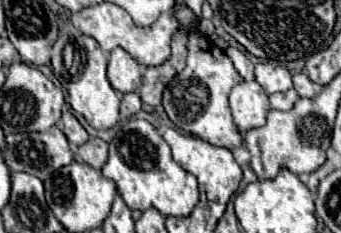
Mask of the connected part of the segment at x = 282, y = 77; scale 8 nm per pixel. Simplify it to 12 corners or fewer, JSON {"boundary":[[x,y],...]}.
{"boundary":[[272,63],[256,65],[266,95],[288,91],[292,75]]}

